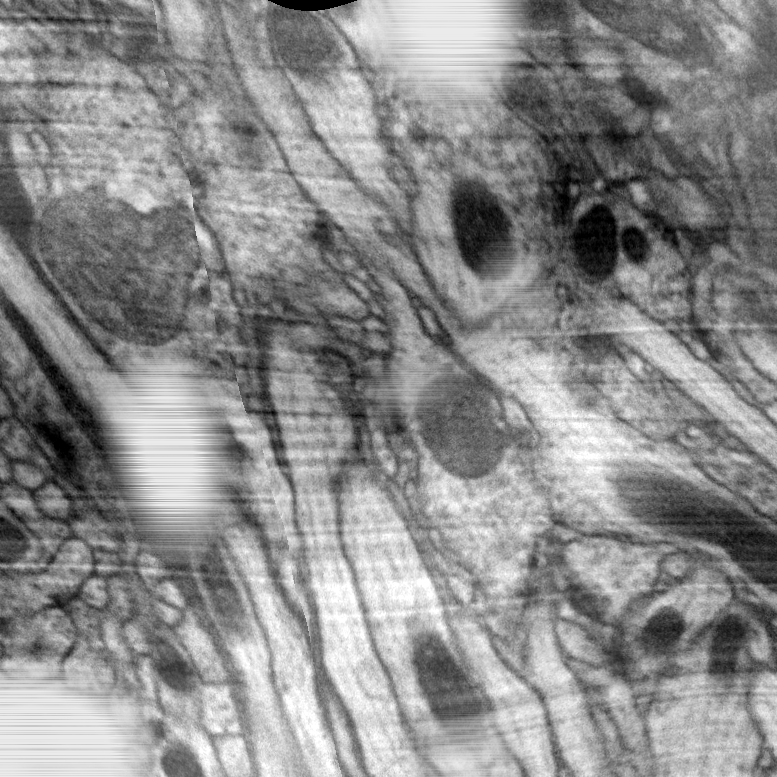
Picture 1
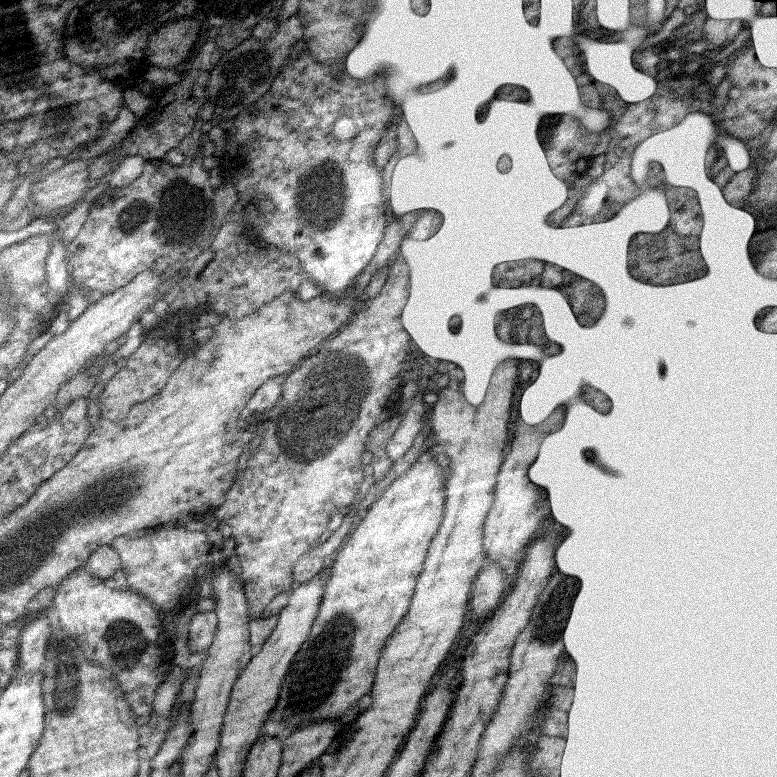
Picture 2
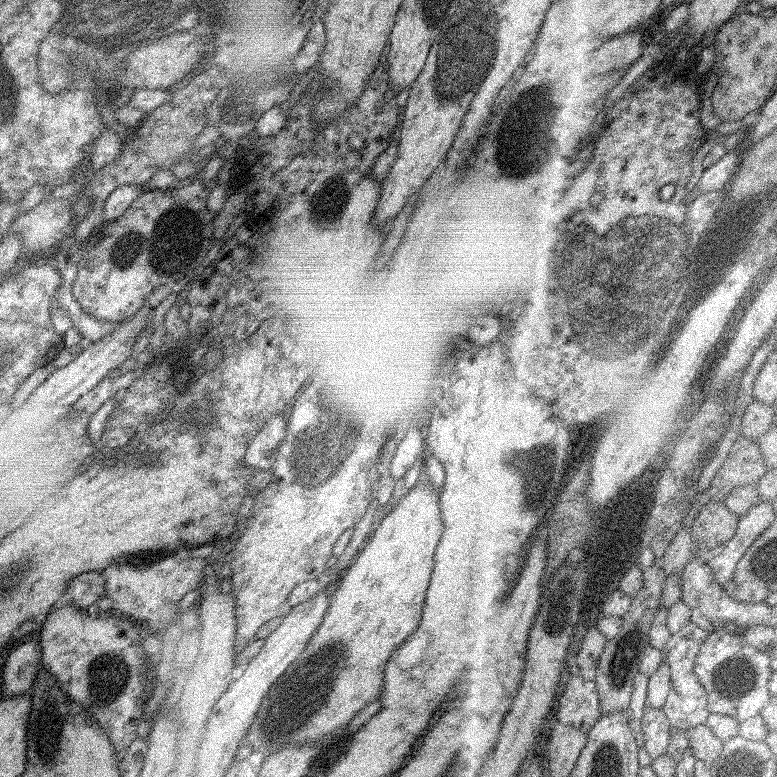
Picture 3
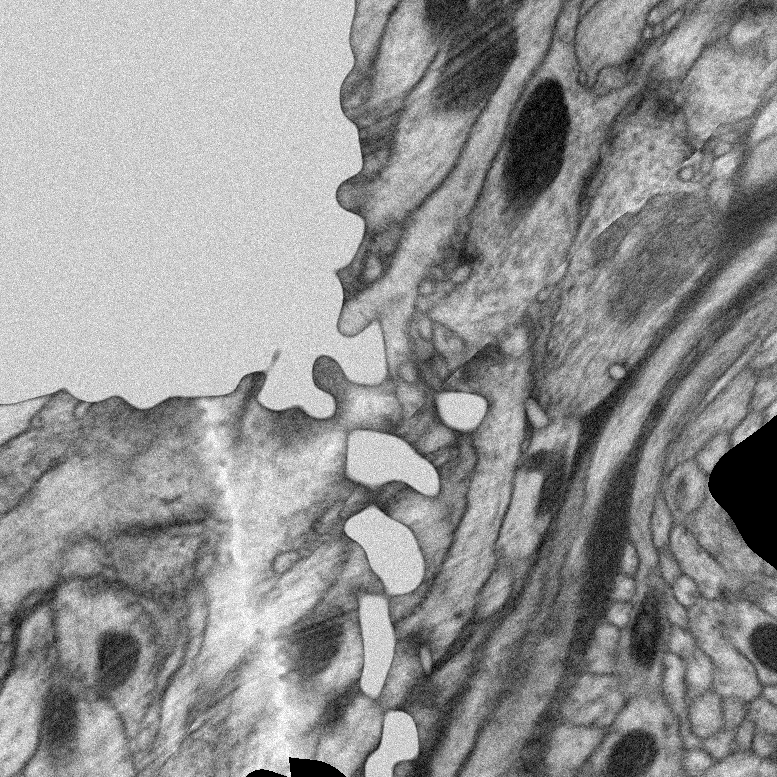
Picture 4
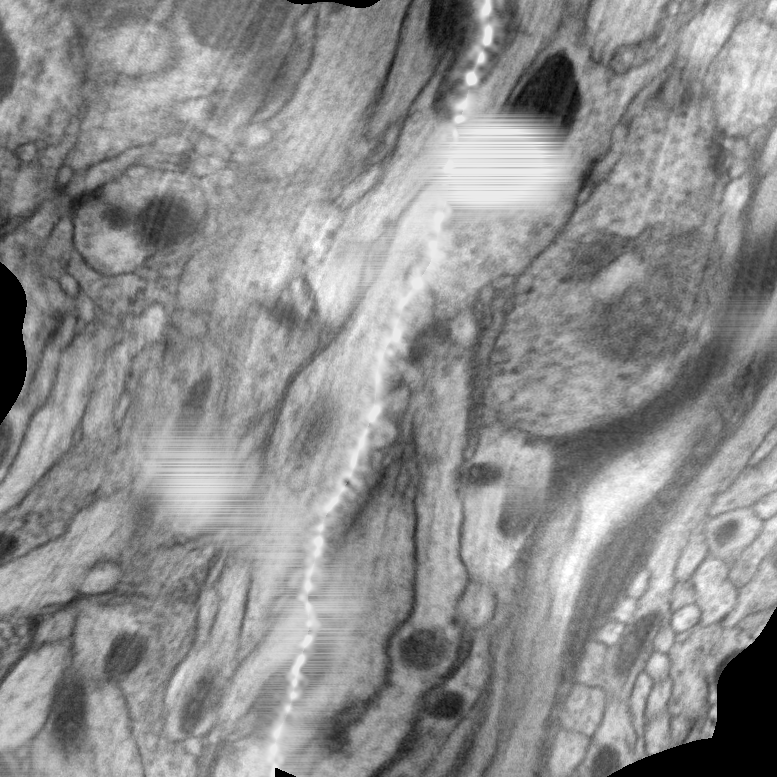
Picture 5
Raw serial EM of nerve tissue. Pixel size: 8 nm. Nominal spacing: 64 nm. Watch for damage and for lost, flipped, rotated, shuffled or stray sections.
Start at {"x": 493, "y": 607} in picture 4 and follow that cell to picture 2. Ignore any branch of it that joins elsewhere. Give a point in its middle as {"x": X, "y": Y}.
{"x": 486, "y": 597}

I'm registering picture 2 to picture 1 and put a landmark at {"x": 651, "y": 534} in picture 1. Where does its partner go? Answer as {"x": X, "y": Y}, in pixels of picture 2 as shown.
{"x": 129, "y": 526}

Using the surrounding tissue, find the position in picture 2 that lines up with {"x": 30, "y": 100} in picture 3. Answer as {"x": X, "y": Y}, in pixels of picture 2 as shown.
{"x": 58, "y": 70}

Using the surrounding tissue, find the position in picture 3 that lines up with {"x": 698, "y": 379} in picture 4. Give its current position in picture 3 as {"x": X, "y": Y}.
{"x": 699, "y": 441}

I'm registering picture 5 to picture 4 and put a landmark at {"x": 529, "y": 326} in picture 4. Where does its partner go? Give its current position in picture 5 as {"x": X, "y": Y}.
{"x": 479, "y": 309}

